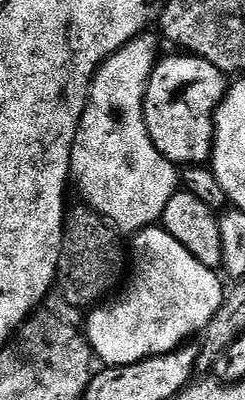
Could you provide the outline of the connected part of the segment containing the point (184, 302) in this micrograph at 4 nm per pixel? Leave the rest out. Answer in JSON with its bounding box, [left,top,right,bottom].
[86,226,226,367]

